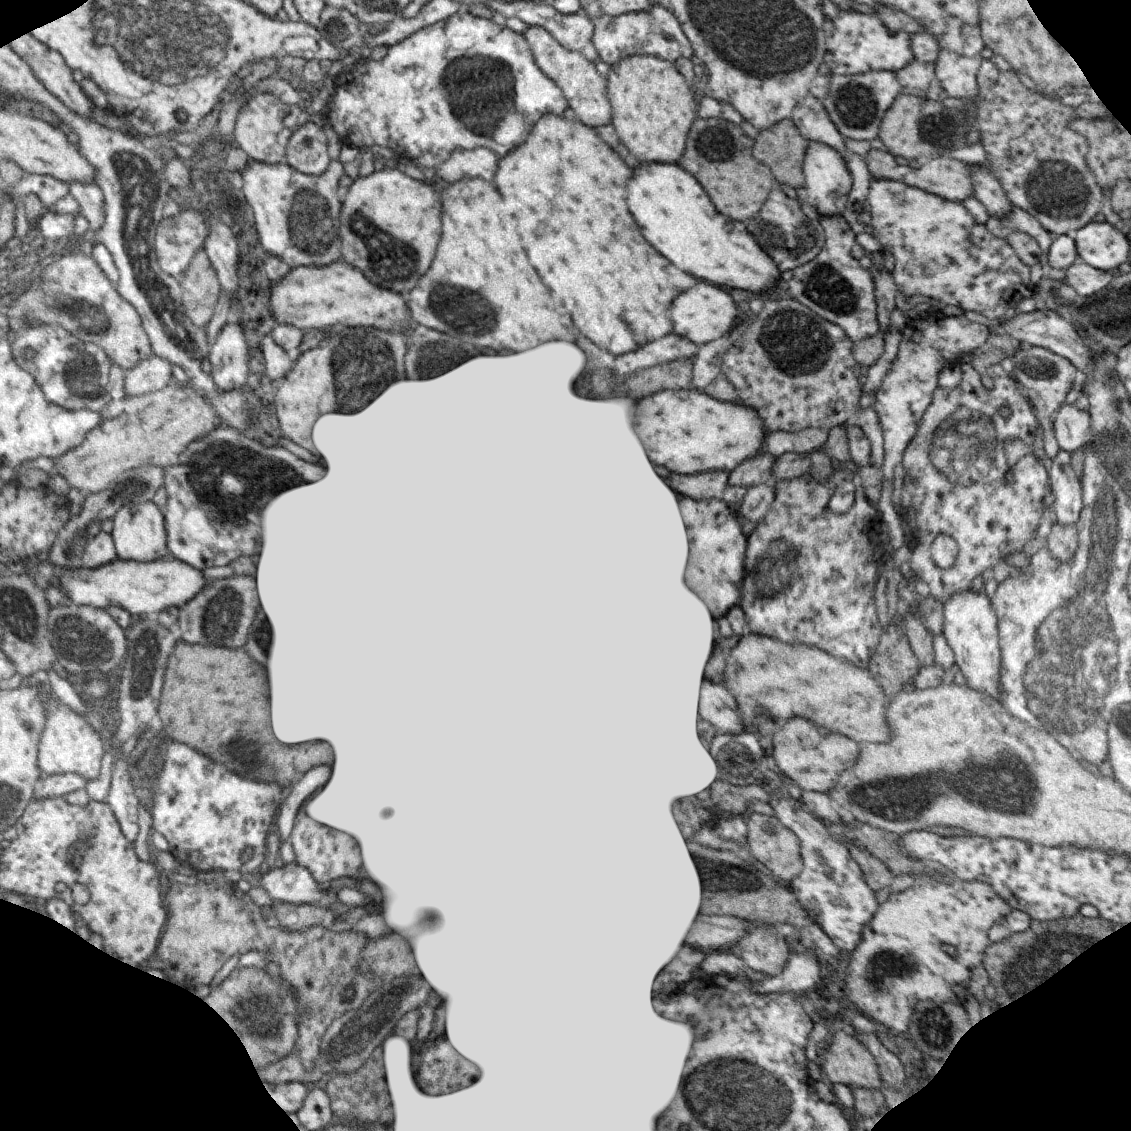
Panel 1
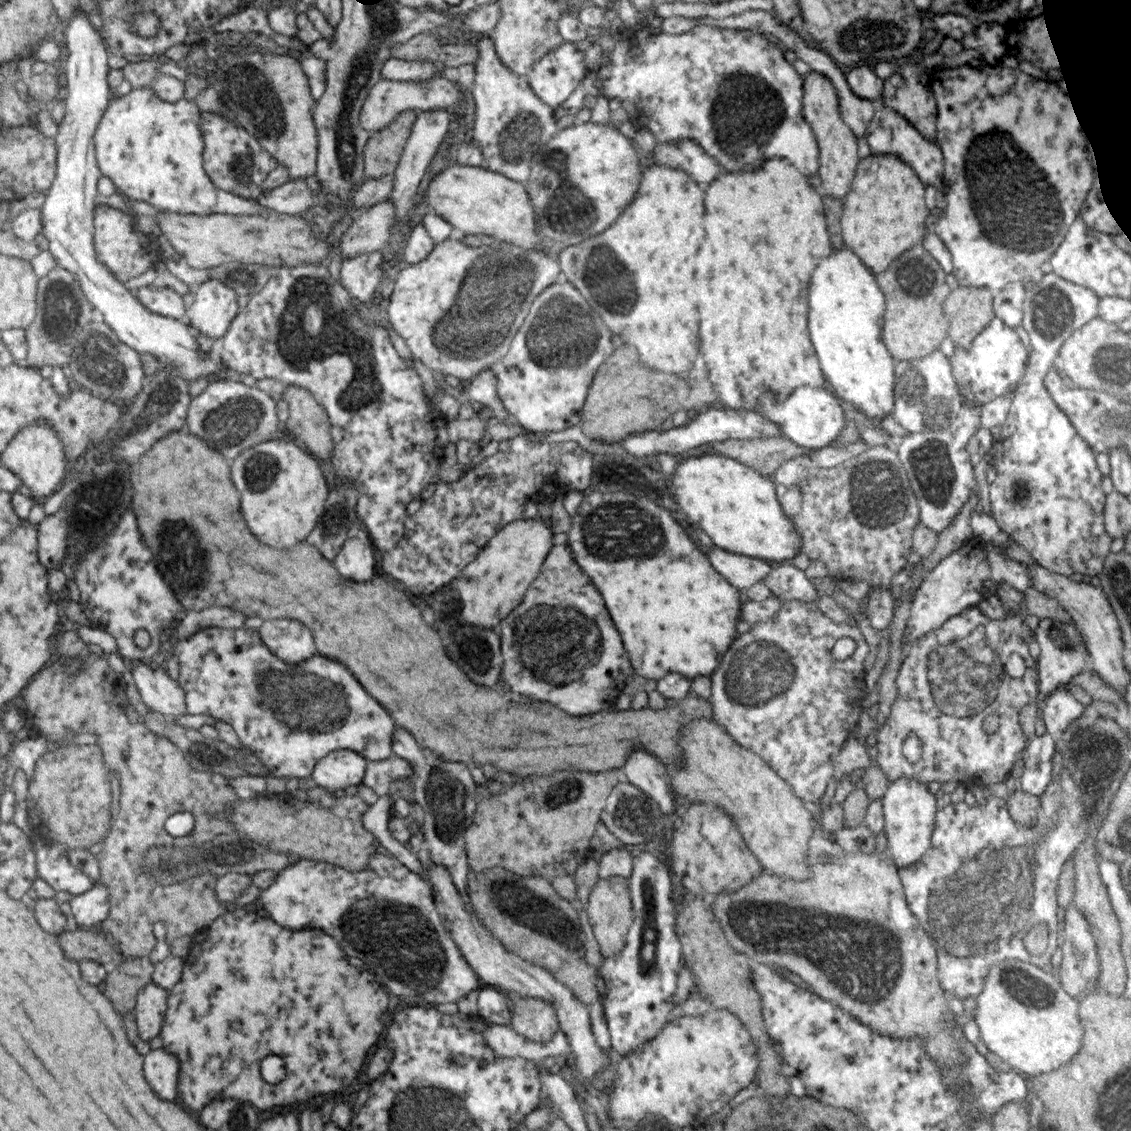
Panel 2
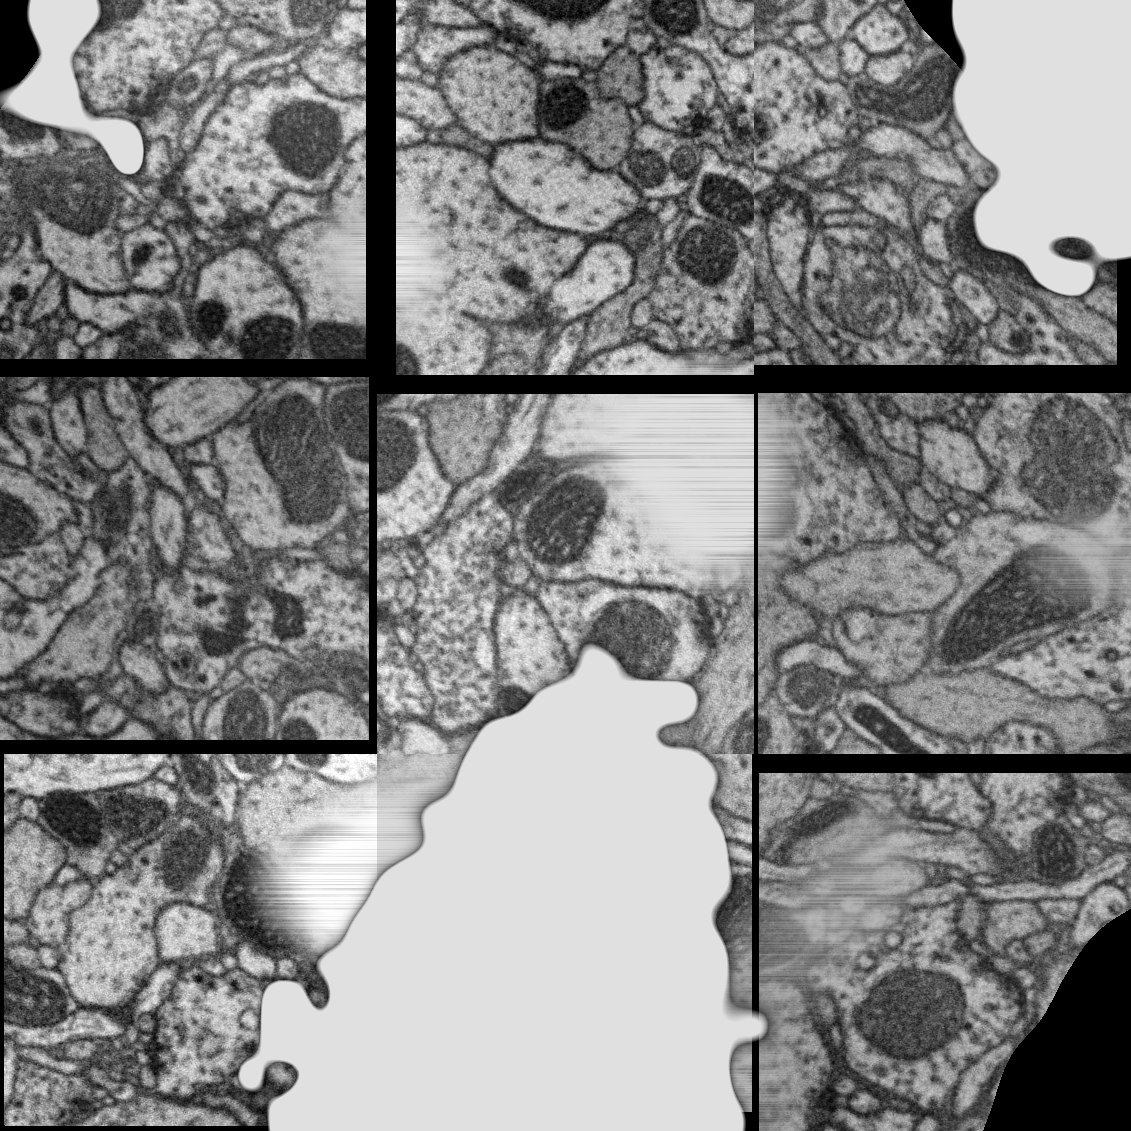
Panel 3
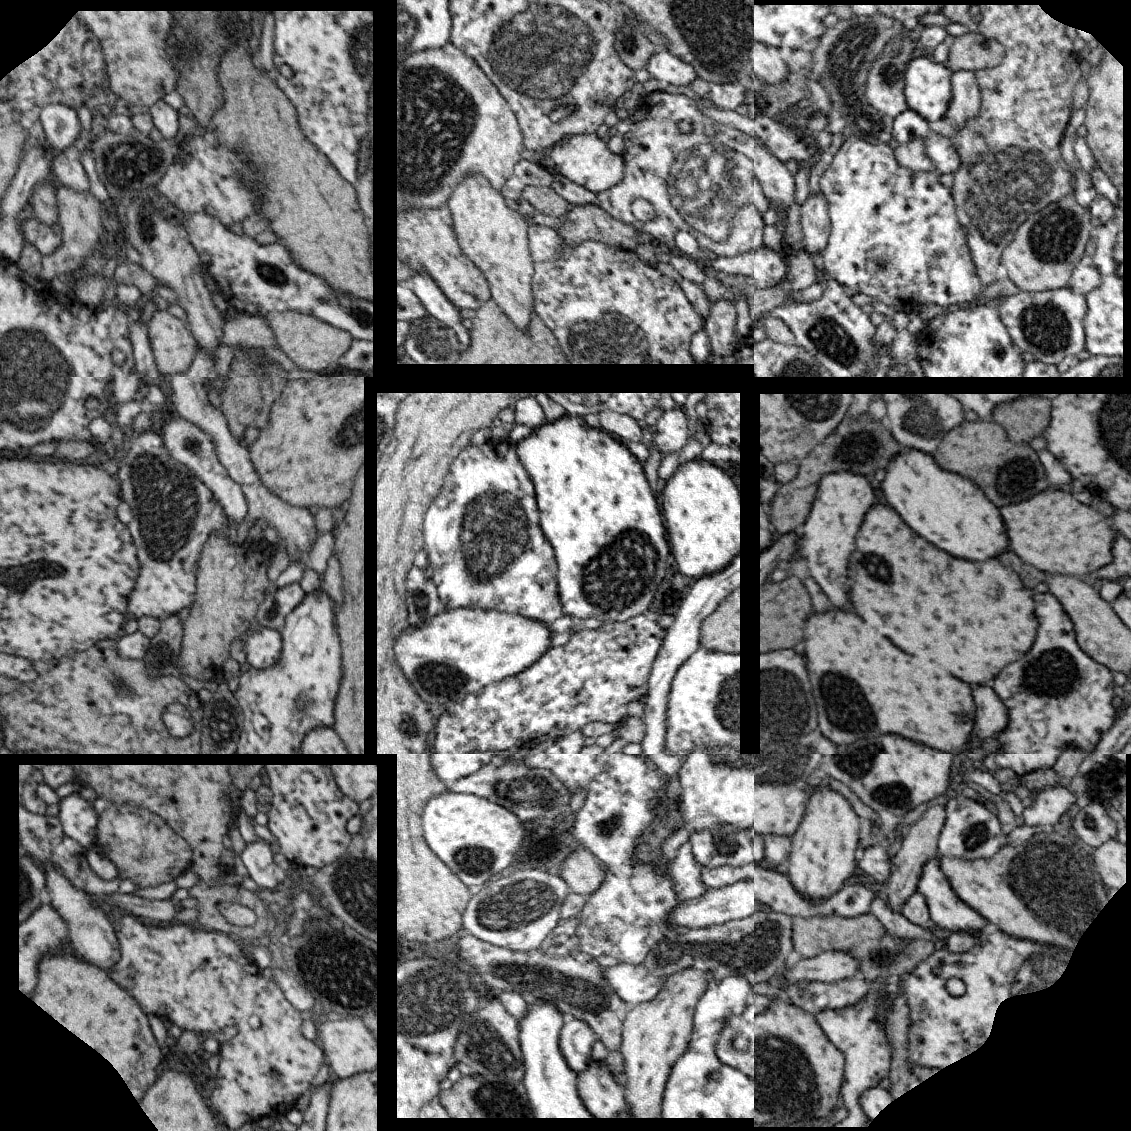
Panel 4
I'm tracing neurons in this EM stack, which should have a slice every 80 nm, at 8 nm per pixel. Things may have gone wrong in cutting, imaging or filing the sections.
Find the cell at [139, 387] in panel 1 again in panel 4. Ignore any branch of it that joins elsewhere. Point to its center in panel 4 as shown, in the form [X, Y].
[714, 1113]

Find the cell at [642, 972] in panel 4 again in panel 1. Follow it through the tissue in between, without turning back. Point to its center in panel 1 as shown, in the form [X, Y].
[139, 533]

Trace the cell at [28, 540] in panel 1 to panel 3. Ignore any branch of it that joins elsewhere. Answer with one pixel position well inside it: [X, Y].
[44, 716]

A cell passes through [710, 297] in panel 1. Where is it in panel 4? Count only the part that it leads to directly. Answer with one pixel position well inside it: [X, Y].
[842, 499]

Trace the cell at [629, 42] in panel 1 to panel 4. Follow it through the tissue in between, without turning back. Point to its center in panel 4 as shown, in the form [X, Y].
[1128, 560]

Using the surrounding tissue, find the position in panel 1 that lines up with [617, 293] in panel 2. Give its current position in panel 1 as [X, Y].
[471, 309]

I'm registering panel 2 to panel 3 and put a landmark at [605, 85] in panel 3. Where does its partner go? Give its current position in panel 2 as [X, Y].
[952, 295]

